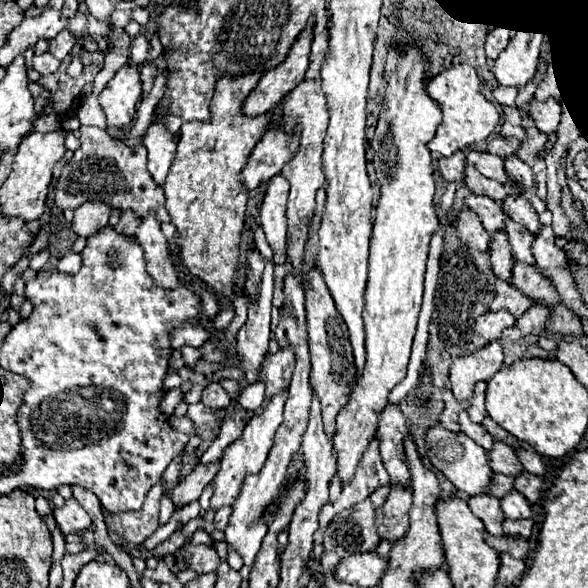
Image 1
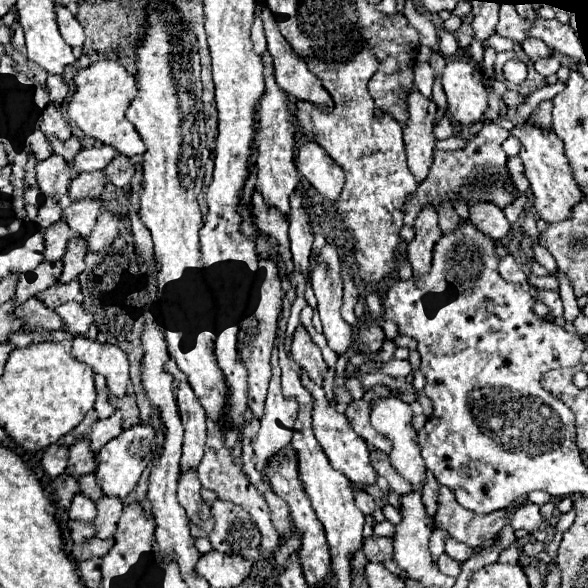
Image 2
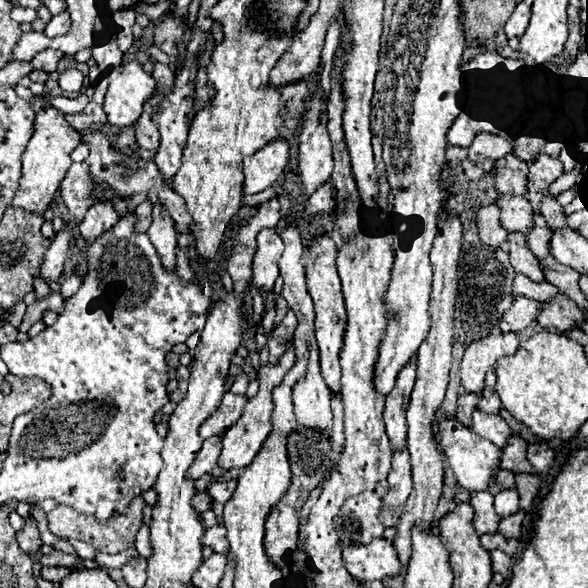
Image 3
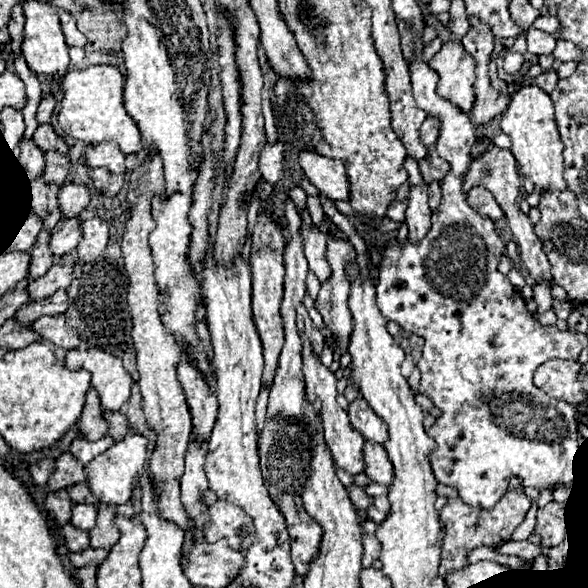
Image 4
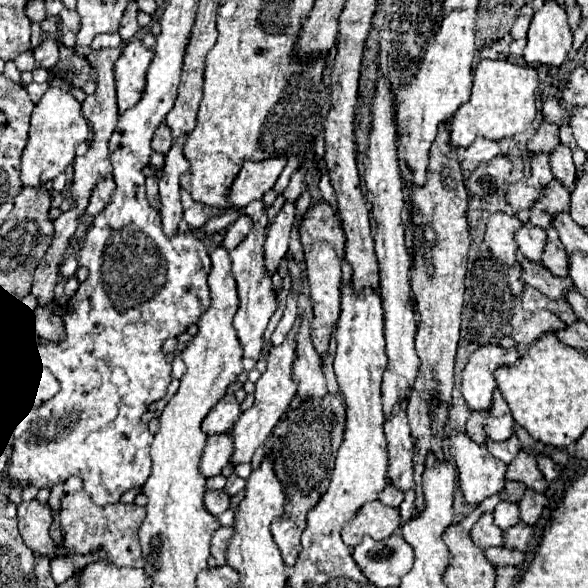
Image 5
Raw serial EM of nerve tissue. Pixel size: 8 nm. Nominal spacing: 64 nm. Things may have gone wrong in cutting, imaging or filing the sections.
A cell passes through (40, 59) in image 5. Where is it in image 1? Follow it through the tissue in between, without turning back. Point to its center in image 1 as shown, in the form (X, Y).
(60, 47)

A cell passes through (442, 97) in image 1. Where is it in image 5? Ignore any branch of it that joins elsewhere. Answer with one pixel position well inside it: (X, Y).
(503, 103)

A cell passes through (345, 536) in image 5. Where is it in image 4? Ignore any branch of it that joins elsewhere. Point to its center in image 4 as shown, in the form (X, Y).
(223, 521)

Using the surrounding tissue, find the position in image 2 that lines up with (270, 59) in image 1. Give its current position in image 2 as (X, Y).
(313, 63)

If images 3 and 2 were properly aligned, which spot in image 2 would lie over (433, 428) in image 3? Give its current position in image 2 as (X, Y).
(155, 436)

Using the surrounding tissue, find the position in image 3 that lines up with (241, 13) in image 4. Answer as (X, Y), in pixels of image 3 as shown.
(354, 1)

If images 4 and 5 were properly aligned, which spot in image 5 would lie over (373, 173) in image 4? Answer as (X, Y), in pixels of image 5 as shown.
(212, 176)

